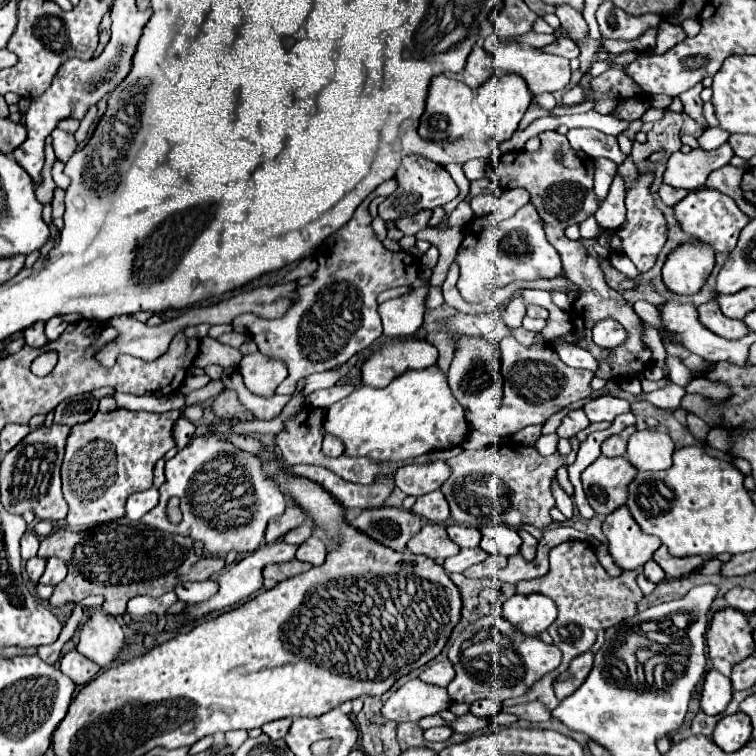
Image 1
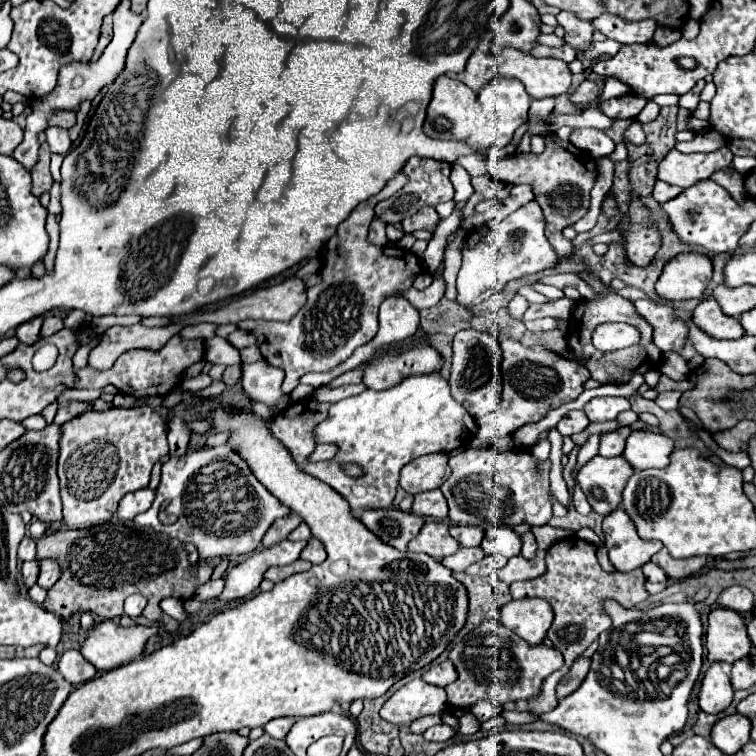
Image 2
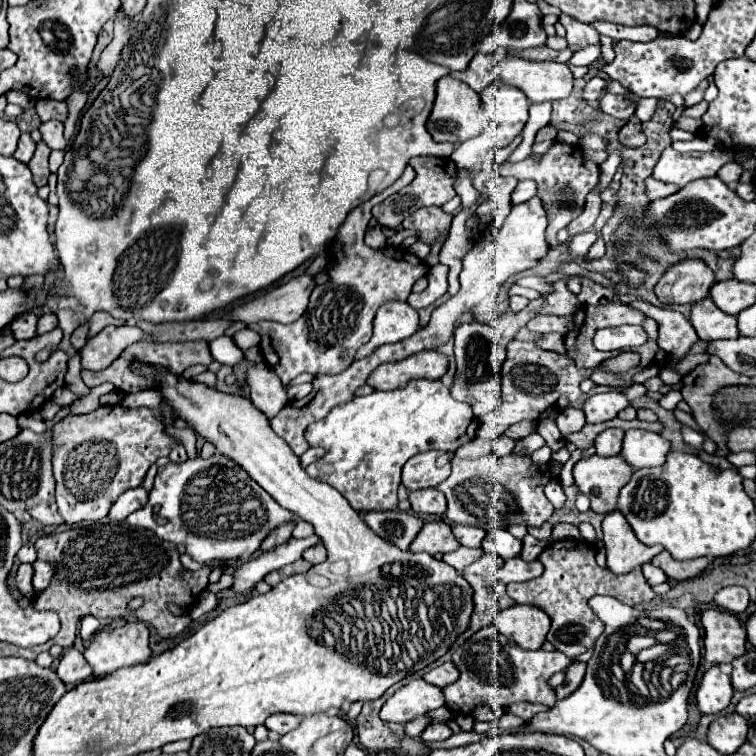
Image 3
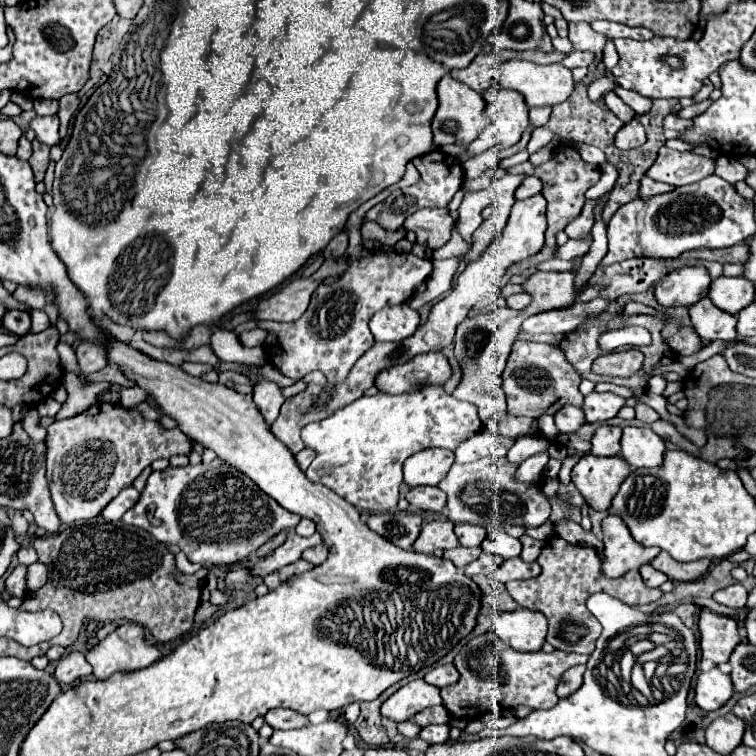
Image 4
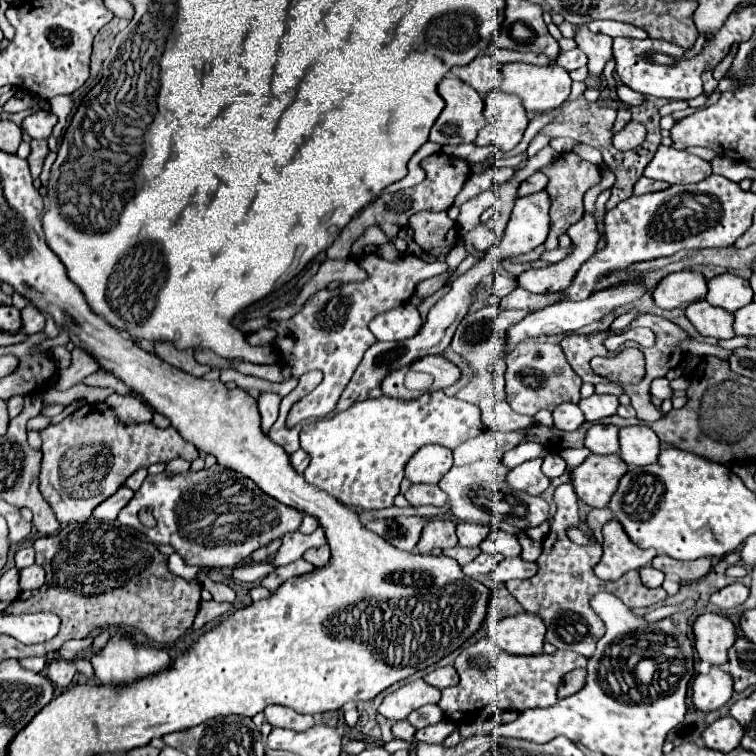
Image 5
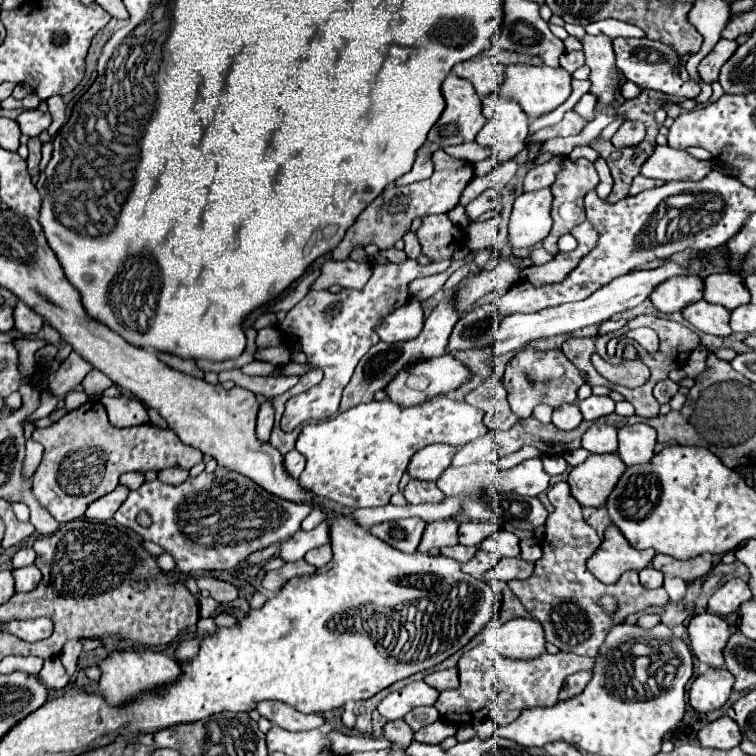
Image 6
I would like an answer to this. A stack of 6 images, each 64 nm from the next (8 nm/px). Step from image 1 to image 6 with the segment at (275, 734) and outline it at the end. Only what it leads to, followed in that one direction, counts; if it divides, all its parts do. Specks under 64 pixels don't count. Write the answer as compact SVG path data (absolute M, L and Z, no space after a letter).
M262 700L256 704L256 712L264 718L268 718L272 724L284 728L284 730L312 730L312 728L322 728L324 718L320 714L302 714L296 708L276 702L276 700Z

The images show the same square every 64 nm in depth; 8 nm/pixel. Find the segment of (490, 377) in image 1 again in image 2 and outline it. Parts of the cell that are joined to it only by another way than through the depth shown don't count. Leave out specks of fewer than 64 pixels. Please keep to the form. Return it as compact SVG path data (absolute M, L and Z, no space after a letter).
M466 328L454 336L454 358L452 358L452 374L450 374L450 390L452 396L466 406L466 410L478 420L490 412L494 412L500 404L502 382L500 382L500 362L502 348L496 336L490 332Z

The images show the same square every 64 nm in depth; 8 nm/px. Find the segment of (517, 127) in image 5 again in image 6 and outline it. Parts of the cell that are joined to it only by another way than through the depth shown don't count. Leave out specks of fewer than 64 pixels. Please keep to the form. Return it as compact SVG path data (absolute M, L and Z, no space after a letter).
M498 92L490 94L484 100L484 116L486 124L478 132L476 142L490 148L498 164L508 162L526 150L528 116L514 100L502 98Z

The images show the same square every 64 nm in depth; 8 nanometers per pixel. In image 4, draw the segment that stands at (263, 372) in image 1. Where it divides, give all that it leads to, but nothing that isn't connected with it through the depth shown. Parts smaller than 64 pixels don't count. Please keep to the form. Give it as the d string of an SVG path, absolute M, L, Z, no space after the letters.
M256 380L254 384L254 402L258 406L258 410L262 412L264 420L268 426L274 424L280 406L284 404L284 396L280 392L280 386L276 386L274 382L268 380Z

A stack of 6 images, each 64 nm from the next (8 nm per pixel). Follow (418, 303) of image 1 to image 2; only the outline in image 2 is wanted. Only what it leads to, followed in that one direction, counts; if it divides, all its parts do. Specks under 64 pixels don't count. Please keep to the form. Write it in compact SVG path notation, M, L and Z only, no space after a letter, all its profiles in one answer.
M386 298L380 306L380 316L378 316L378 332L376 336L360 346L344 364L340 364L336 370L324 372L324 374L304 374L300 382L310 384L314 388L320 388L322 384L328 384L332 378L340 376L342 372L358 366L364 360L370 360L382 346L398 344L416 334L420 326L418 320L418 310L406 300L406 298Z

